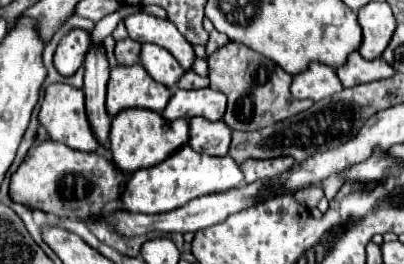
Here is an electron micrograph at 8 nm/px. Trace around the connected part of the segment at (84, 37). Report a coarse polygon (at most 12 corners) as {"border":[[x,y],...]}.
{"border":[[71,30],[55,50],[55,68],[73,76],[83,64],[91,38]]}

